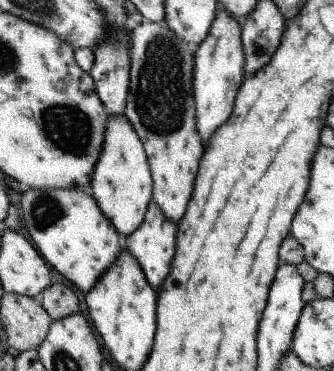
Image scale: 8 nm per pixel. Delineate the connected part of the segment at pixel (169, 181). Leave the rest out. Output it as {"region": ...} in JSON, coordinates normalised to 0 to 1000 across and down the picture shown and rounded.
{"region":[[[428,57],[392,81],[389,105],[392,245],[371,305],[419,369],[449,434],[458,542],[479,553],[503,590],[527,590],[533,601],[575,536],[593,434],[611,412],[608,369],[587,342],[587,272],[575,240],[581,146],[596,121],[539,105],[494,57]]]}

